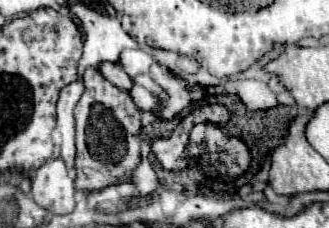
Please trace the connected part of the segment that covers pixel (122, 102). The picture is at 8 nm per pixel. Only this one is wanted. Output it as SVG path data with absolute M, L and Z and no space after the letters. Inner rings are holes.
M88 67L82 75L84 93L74 109L76 119L76 189L78 191L94 191L104 189L108 185L120 183L130 179L132 171L140 161L140 109L136 107L134 99L128 91L116 89L110 81L102 77L98 67Z

